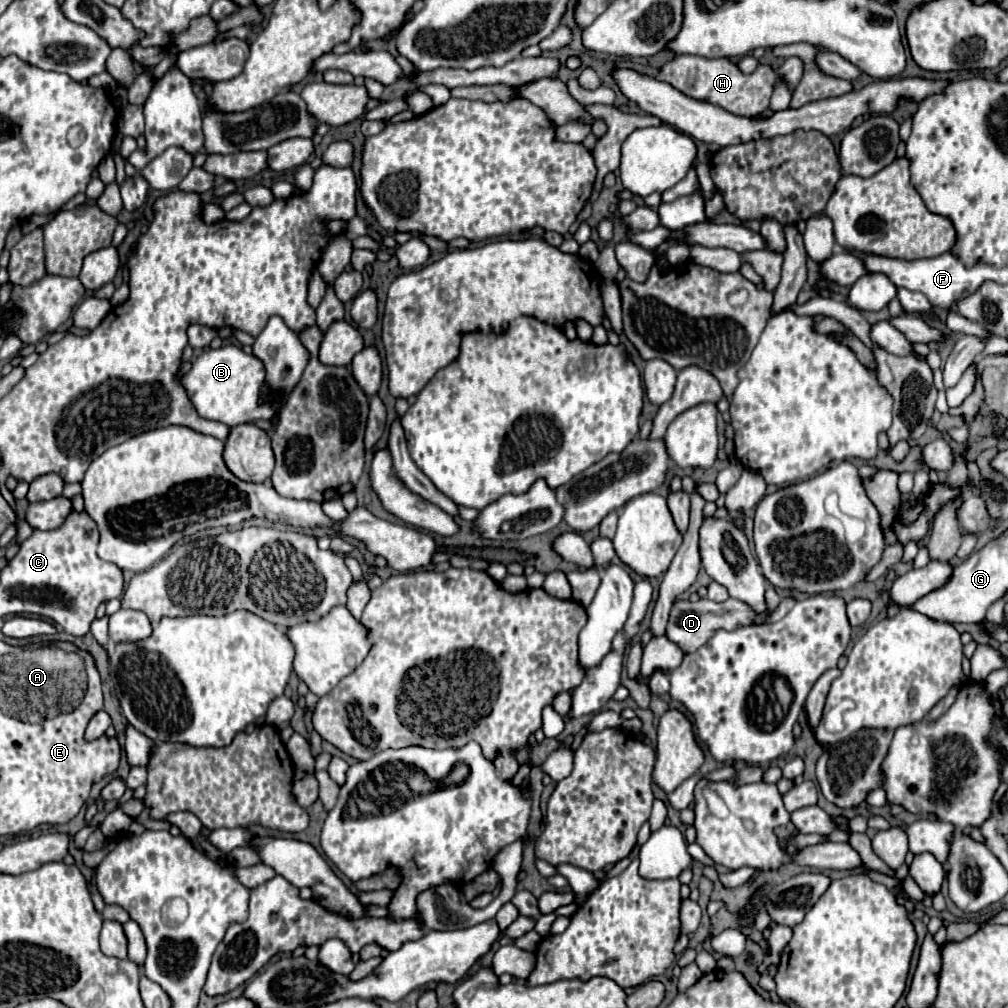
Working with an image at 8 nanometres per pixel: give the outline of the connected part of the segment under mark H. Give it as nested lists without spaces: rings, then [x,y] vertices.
[[[675,56],[671,62],[667,62],[661,68],[657,78],[671,84],[673,88],[677,88],[679,92],[683,92],[689,98],[721,106],[733,114],[755,116],[769,108],[775,72],[771,66],[761,64],[761,66],[757,66],[757,70],[753,74],[743,74],[739,70],[739,66],[735,62],[731,62],[729,58],[707,60],[707,58],[699,58],[699,56]]]

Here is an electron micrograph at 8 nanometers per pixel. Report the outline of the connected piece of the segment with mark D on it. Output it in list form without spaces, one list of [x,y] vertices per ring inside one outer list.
[[[699,598],[697,602],[691,600],[677,600],[671,616],[669,616],[669,624],[667,624],[667,638],[673,640],[683,652],[695,652],[699,650],[699,646],[703,646],[711,634],[715,634],[715,630],[725,628],[725,630],[737,630],[739,626],[753,626],[753,624],[765,624],[771,618],[771,614],[755,614],[755,610],[751,610],[751,606],[747,606],[745,602],[739,602],[735,598],[727,598],[725,602],[713,602],[709,598]]]

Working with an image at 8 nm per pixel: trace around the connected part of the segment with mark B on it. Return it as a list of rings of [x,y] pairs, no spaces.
[[[227,344],[197,356],[191,370],[183,376],[183,386],[187,388],[193,406],[203,418],[219,420],[227,426],[237,426],[255,420],[271,420],[279,412],[281,394],[275,394],[275,398],[267,402],[259,400],[263,380],[263,362],[259,362],[259,358],[255,358],[253,354],[243,352],[239,346]]]

